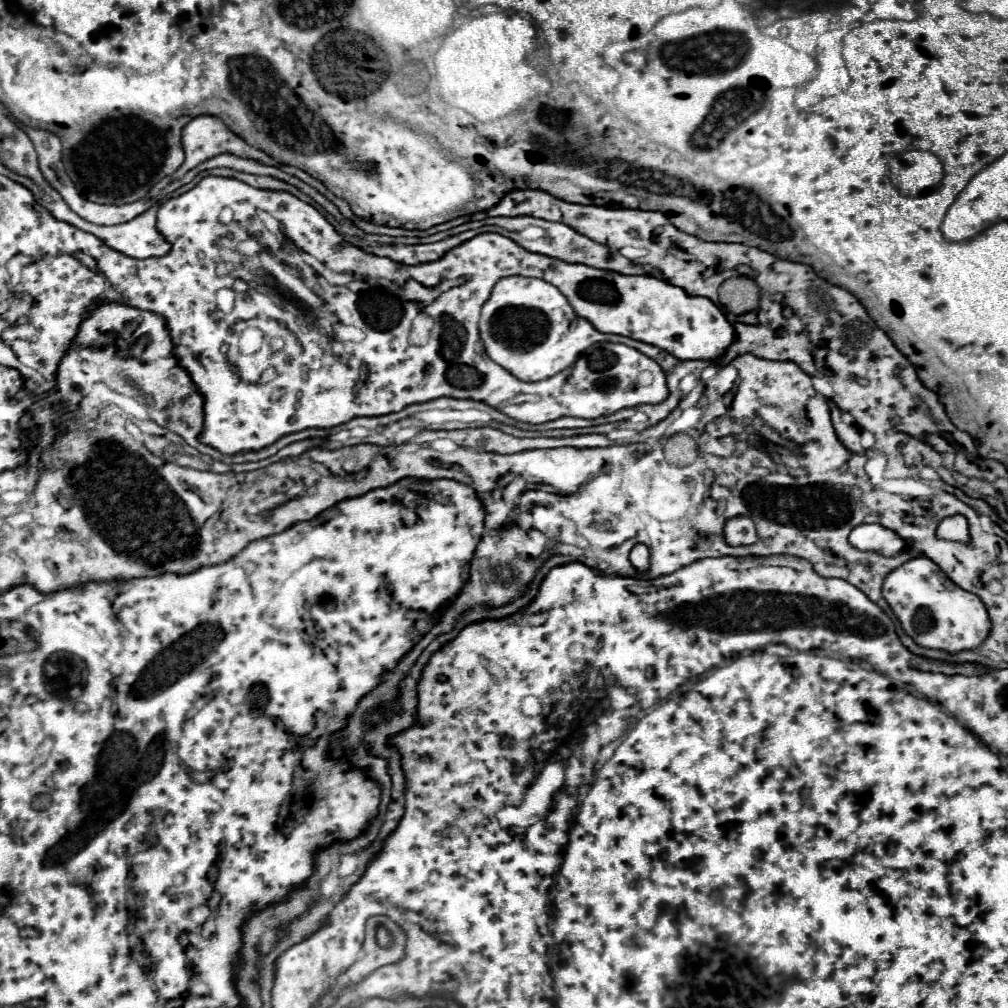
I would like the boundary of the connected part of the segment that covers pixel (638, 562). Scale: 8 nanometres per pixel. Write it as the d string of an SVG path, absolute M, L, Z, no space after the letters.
M636 544L636 546L632 548L630 562L632 562L634 568L638 568L640 572L642 572L642 570L648 570L648 548L646 548L644 544Z

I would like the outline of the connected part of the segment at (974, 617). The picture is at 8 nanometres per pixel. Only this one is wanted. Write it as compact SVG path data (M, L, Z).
M918 556L892 570L882 584L882 596L898 616L904 632L924 648L940 648L946 652L960 652L978 648L986 634L980 634L984 622L978 618L978 600L956 586L930 558Z

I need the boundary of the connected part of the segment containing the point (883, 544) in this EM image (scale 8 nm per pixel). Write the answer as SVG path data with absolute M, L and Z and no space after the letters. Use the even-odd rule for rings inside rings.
M882 524L856 526L850 532L848 540L858 550L878 552L878 554L884 554L884 556L894 556L906 546L906 540L902 540L894 530L884 528Z

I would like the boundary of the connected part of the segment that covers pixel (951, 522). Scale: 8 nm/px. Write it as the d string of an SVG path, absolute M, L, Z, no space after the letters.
M954 514L954 516L944 518L940 522L936 534L938 534L938 538L944 538L944 540L954 540L954 542L962 542L962 544L970 542L968 520L962 514Z

